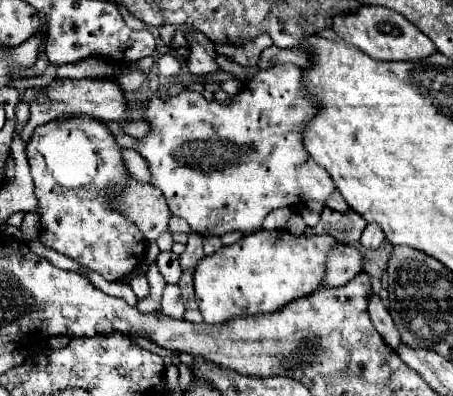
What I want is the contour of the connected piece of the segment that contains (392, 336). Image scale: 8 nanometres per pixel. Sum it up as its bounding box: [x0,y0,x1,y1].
[369,292,401,348]

